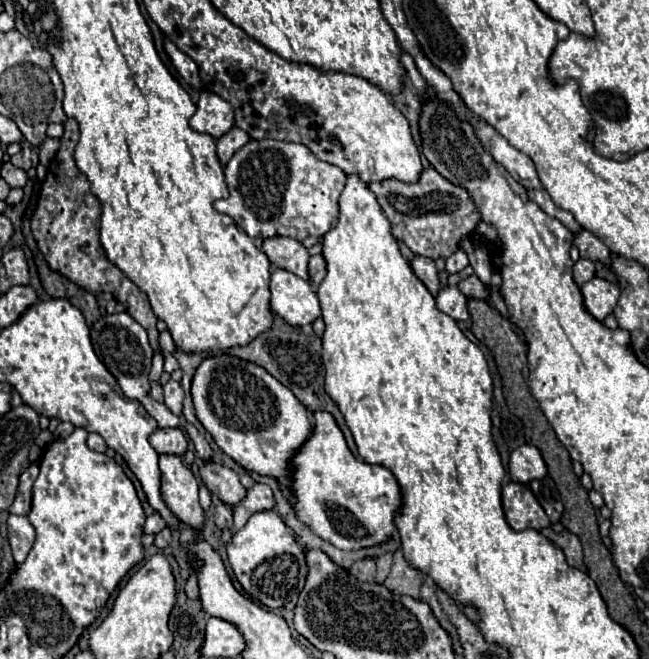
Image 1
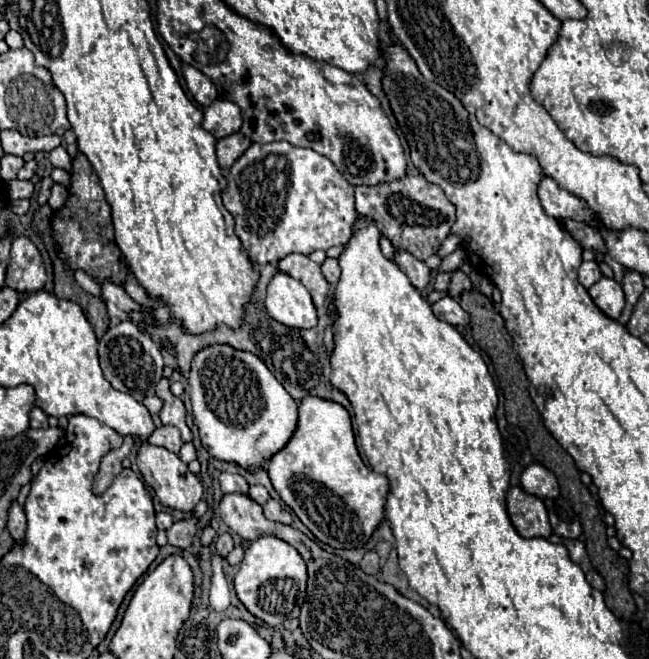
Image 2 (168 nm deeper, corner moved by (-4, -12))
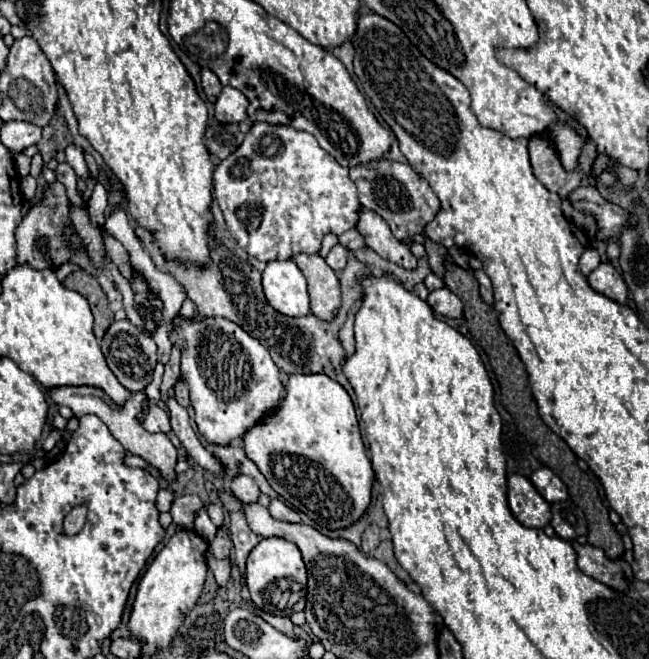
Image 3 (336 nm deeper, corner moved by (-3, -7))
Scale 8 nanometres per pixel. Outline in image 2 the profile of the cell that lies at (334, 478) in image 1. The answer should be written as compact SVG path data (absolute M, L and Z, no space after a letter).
M305 396L299 402L299 420L293 436L281 452L267 460L265 468L281 500L323 544L361 548L383 520L389 480L363 464L355 446L351 416L337 402Z

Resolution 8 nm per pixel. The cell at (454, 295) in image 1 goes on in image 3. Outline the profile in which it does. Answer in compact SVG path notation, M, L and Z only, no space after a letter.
M446 287L432 291L426 301L434 309L434 313L438 313L438 315L452 317L452 319L460 319L462 317L462 301Z

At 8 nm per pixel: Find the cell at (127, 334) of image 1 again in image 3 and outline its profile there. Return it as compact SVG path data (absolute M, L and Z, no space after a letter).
M122 319L122 321L114 321L108 327L106 335L102 337L100 347L102 347L102 353L106 357L110 371L116 375L116 379L128 391L138 393L138 391L144 391L150 385L152 373L154 373L154 367L156 367L156 343L152 341L150 335L144 335L128 319Z

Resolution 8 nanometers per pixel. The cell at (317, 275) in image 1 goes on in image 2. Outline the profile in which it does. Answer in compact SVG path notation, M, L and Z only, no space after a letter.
M327 258L321 266L323 270L323 276L327 278L327 282L335 288L337 282L339 282L339 276L341 276L341 268L339 268L339 260L337 258Z

